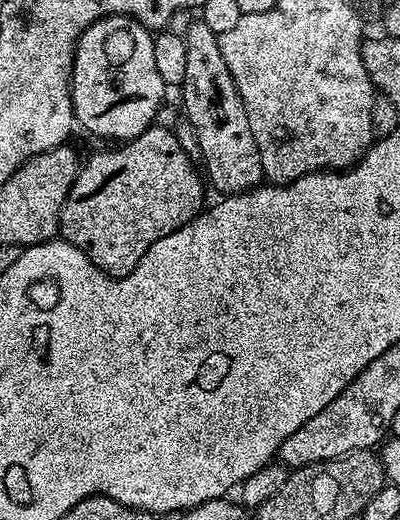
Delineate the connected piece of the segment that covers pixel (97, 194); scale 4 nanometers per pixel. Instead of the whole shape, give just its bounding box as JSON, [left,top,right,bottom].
[58,125,204,275]

